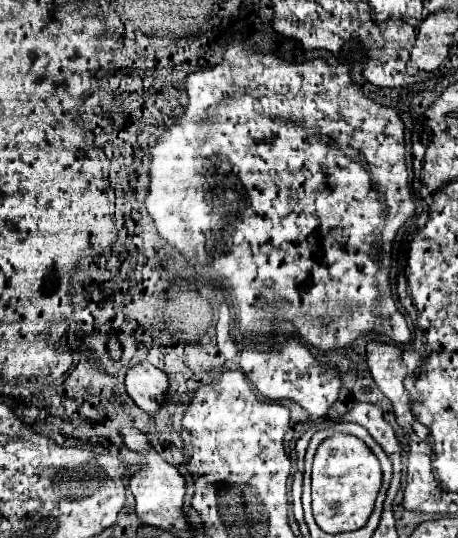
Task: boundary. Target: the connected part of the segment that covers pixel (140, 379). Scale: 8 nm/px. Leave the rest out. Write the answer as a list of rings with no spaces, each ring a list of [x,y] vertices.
[[[146,360],[126,374],[126,392],[144,412],[158,412],[166,404],[168,388],[168,374]]]

